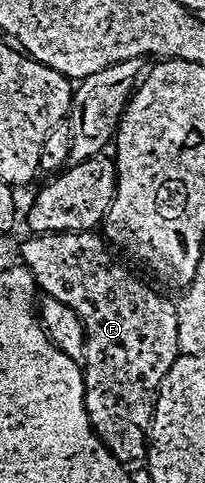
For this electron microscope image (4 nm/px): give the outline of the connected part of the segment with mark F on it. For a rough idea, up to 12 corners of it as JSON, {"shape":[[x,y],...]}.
{"shape":[[98,231],[23,244],[72,308],[91,428],[117,459],[149,444],[181,354],[176,301]]}

